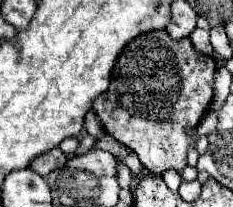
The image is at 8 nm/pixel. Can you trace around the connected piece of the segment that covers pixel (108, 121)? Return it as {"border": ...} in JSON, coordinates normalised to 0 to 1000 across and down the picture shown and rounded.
{"border":[[[631,150],[622,169],[588,169],[588,188],[562,188],[562,208],[536,217],[536,246],[519,246],[476,343],[476,411],[399,488],[399,536],[416,546],[451,633],[476,662],[588,739],[597,778],[631,826],[691,845],[717,816],[751,816],[760,836],[777,836],[803,797],[803,710],[828,681],[828,662],[794,643],[794,614],[837,614],[871,575],[914,478],[923,343],[923,285],[837,246],[811,179],[725,188],[717,150]]]}

